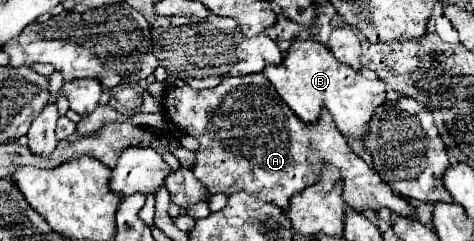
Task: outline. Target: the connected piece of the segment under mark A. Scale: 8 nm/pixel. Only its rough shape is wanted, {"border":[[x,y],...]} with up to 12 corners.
{"border":[[263,74],[171,88],[209,194],[285,210],[333,164],[351,210],[415,218],[327,110],[303,124]]}

